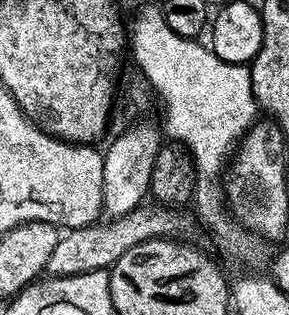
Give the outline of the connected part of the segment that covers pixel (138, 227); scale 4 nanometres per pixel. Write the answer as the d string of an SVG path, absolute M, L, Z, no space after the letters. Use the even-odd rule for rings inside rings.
M143 204L125 215L101 221L99 224L83 226L77 230L65 229L58 244L54 246L54 252L50 252L50 260L46 260L45 271L53 278L65 278L95 270L108 270L126 251L143 242L155 238L191 239L191 234L196 230L197 219L192 219L187 214L187 209L163 204L151 205Z

